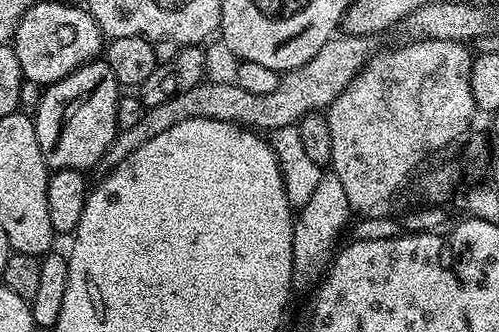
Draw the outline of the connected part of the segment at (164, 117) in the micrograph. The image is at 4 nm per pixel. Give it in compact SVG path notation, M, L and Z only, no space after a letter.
M349 34L334 36L319 49L314 59L308 60L302 67L282 74L270 94L254 95L251 91L239 87L236 82L231 84L201 82L190 90L183 91L175 99L167 99L166 103L159 103L153 108L146 109L142 119L139 119L134 126L120 130L112 141L111 147L101 156L98 170L107 173L116 169L127 155L163 134L168 128L175 127L176 124L186 122L188 119L219 119L221 122L235 122L259 131L266 131L265 129L274 131L298 124L306 114L326 110L330 103L345 92L357 77L358 71L376 52L375 42L374 36Z

